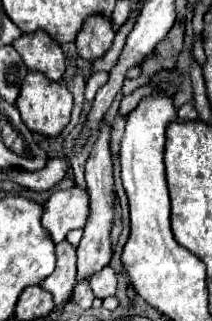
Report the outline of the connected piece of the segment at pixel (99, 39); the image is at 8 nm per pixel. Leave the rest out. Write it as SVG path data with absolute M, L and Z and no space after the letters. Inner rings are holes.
M90 16L76 38L76 48L80 58L94 62L96 58L102 58L108 52L112 40L114 40L112 24L102 16Z

